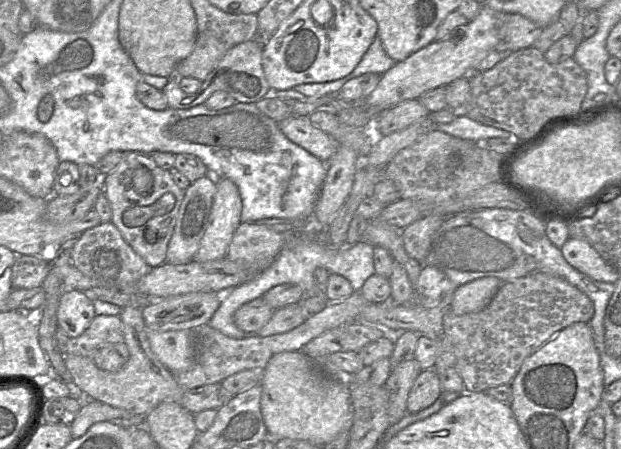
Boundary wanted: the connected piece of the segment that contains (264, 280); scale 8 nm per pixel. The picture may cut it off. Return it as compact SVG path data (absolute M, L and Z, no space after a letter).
M300 234L288 235L284 247L282 248L282 250L280 251L280 253L278 254L278 256L276 257L276 259L274 260L274 262L271 264L271 266L269 266L267 269L265 269L263 272L261 272L259 275L257 275L252 280L244 282L242 284L239 284L239 285L233 287L232 289L230 289L229 291L227 291L226 293L223 294L223 296L221 297L221 303L220 303L218 309L215 311L215 313L213 314L212 318L210 319L210 321L208 322L207 325L209 327L212 327L215 330L218 330L222 334L224 334L226 336L229 336L231 338L235 338L235 339L247 338L247 337L250 337L252 335L256 335L256 334L247 334L247 333L243 332L242 330L240 330L235 325L235 323L233 321L233 315L234 315L235 311L239 307L241 307L242 305L244 305L245 303L248 303L248 302L250 302L252 300L255 300L257 298L261 298L268 290L270 290L270 289L272 289L272 288L274 288L274 287L276 287L278 285L288 285L288 284L298 285L298 286L300 286L306 292L305 296L325 295L324 287L317 286L315 284L315 281L314 281L314 271L317 268L325 268L325 269L328 270L328 272L330 274L338 274L338 275L343 276L344 278L346 278L350 282L350 284L352 285L352 287L353 287L353 289L354 289L355 292L360 292L360 290L361 290L363 284L365 283L365 281L369 277L371 277L371 276L373 276L373 275L376 274L375 266L374 266L374 246L372 246L371 244L364 243L364 242L359 242L359 243L354 244L354 245L347 245L347 246L343 246L343 247L333 247L333 246L328 246L328 245L326 245L324 243L319 243L319 242L317 242L315 240L310 239L309 237L300 236Z

